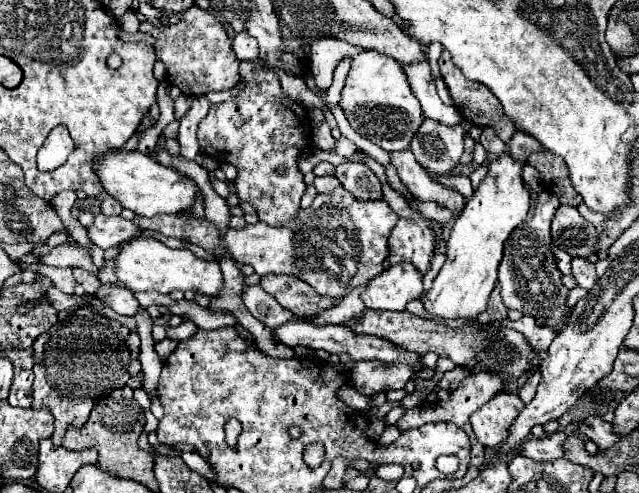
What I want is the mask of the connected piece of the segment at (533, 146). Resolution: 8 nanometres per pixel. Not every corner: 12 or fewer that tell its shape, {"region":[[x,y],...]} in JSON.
{"region":[[515,132],[509,154],[529,162],[529,156],[543,150],[535,138]]}

